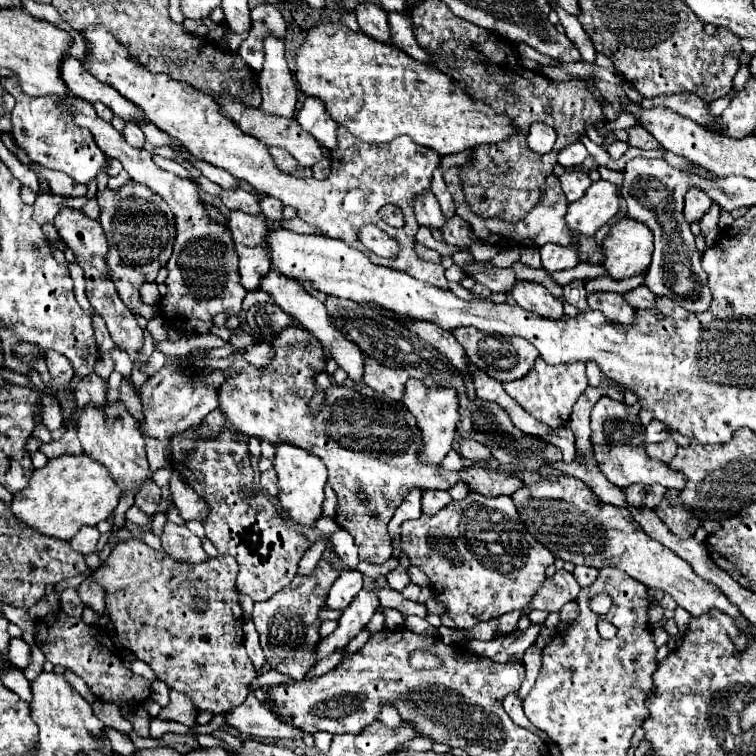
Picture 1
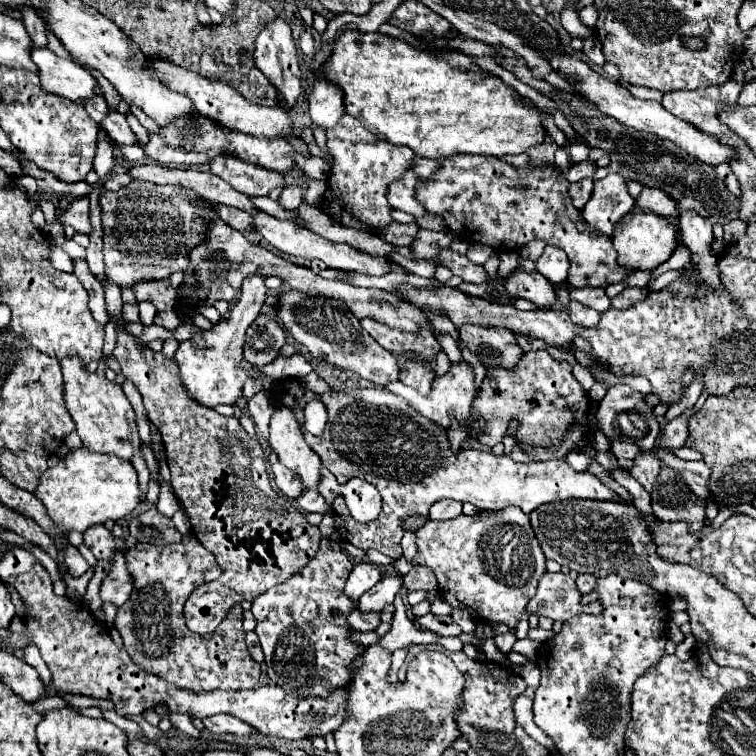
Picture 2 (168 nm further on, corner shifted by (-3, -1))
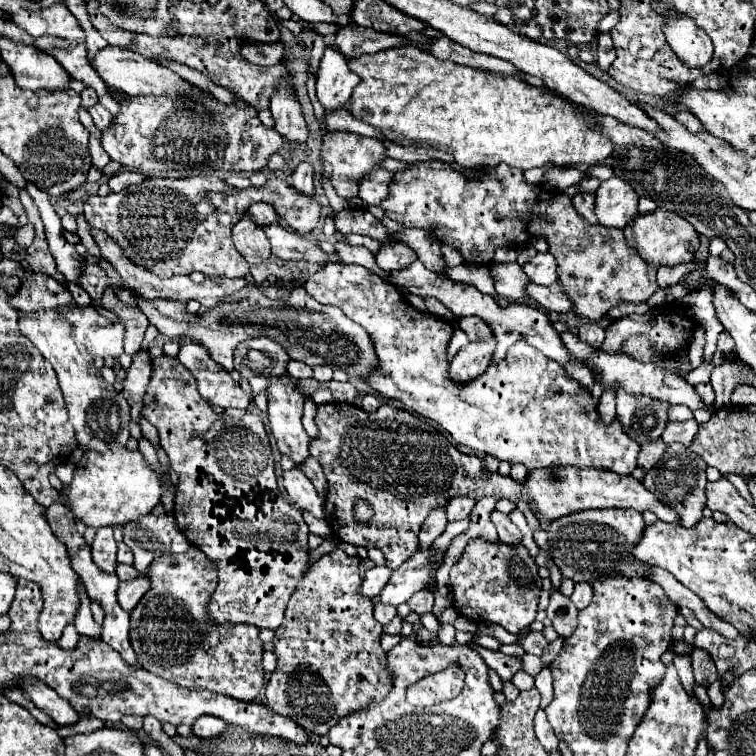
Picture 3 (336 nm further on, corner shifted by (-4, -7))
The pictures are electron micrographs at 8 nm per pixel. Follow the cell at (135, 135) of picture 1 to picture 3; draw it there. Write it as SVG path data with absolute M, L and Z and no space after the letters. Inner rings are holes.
M100 103L94 105L94 107L90 107L88 113L92 115L94 125L96 125L100 131L102 131L102 129L108 129L108 123L112 123L112 115L110 115L110 111L104 109Z

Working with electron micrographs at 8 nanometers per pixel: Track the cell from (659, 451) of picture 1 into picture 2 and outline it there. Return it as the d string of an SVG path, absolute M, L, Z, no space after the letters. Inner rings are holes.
M687 407L679 417L675 417L673 421L669 421L663 429L663 443L667 447L685 447L685 441L689 437L689 429L687 423L689 419L695 415L693 407Z

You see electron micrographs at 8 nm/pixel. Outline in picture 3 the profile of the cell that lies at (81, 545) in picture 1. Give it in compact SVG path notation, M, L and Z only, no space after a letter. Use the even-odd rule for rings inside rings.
M104 527L96 531L92 543L92 559L104 573L116 575L118 561L116 561L116 541L112 537L112 527Z

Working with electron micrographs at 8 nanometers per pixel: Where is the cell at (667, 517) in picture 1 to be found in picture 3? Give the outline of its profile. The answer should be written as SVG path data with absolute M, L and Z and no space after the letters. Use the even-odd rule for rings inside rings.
M682 445L666 447L666 453L656 463L656 467L646 473L642 483L652 495L656 495L660 503L668 505L670 509L676 509L680 517L680 525L692 527L702 519L702 509L706 507L706 495L704 495L706 463L698 455L694 455L690 449Z

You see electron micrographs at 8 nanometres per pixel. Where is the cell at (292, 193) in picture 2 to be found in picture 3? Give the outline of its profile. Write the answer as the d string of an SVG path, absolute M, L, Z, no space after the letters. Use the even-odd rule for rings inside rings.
M300 163L294 173L292 173L292 187L294 189L300 189L300 193L308 193L312 195L314 193L314 169L310 163Z

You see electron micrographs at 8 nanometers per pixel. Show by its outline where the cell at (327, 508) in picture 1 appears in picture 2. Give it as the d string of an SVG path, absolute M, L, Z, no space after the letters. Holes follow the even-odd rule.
M321 469L321 481L317 485L317 491L323 495L323 499L327 501L327 505L331 505L333 499L339 495L341 487L339 487L337 479L327 469Z

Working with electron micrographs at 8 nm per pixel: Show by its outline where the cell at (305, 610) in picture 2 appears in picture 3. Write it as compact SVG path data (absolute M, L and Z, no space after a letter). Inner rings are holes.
M336 549L336 551L328 553L328 555L322 555L322 557L306 571L302 583L298 585L298 589L292 593L292 597L290 597L290 601L288 601L288 607L286 607L282 625L280 625L278 629L274 629L272 643L274 643L274 655L278 657L278 665L276 665L276 669L274 669L274 673L272 673L268 685L266 685L266 699L264 699L264 703L266 703L270 709L274 709L276 713L294 719L300 727L304 727L304 729L308 729L308 731L312 731L314 735L320 735L320 737L326 735L326 733L330 731L330 727L336 725L338 719L346 717L346 715L352 713L352 711L358 711L358 709L366 707L366 705L372 703L372 701L382 701L382 699L386 697L386 693L390 691L390 675L388 675L388 671L386 671L386 653L384 653L382 647L380 647L382 625L380 625L380 623L374 619L374 615L372 615L374 603L372 603L368 597L360 597L360 595L358 595L360 583L362 583L362 579L360 579L358 557L348 557L342 549Z

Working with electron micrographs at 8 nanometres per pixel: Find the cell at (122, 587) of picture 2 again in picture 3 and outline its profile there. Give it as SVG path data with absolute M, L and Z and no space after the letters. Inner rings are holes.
M140 575L132 581L120 581L120 589L118 589L118 603L122 609L132 611L136 607L136 603L140 601L140 597L150 589L150 581Z

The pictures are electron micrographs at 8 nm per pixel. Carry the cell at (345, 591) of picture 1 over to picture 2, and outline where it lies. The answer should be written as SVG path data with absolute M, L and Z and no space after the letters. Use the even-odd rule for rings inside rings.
M359 563L353 567L347 585L345 585L345 595L351 599L359 599L365 591L369 591L371 587L377 585L377 581L383 577L381 569L373 563Z

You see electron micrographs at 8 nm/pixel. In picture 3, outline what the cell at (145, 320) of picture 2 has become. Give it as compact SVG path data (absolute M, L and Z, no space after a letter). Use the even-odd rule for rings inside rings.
M140 347L138 353L132 357L132 365L126 369L122 395L130 403L130 415L134 423L140 423L142 417L142 397L146 393L148 381L152 373L152 355L148 347Z

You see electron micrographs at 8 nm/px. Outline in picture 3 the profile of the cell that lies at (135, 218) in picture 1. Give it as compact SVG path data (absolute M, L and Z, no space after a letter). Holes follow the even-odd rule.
M216 175L148 179L120 193L110 193L108 197L92 195L84 203L84 217L92 227L106 231L130 261L158 277L188 275L194 269L202 271L212 281L224 281L244 279L250 271L250 265L232 243L232 227L254 201L272 203L282 223L298 233L310 233L320 219L318 201L300 195L282 179L270 177L260 189L250 187L240 191Z

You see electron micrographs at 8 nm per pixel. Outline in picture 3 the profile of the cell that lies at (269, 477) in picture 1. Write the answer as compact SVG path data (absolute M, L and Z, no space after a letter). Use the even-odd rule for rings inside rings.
M290 469L284 471L282 475L284 481L284 489L290 497L290 501L302 509L302 511L310 511L314 517L324 519L324 499L316 493L314 485L308 481L308 477L302 473L302 469Z

